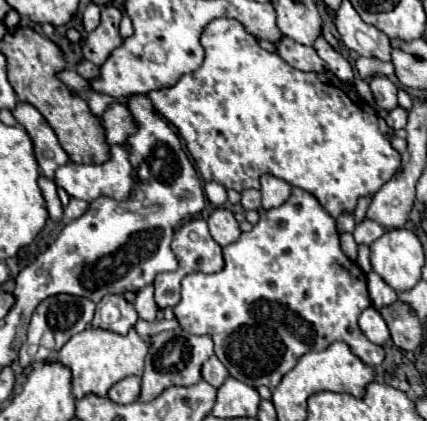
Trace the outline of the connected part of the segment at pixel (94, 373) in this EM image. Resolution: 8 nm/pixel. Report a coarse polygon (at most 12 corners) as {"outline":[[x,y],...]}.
{"outline":[[88,327],[48,363],[70,369],[74,399],[142,375],[148,339]]}

